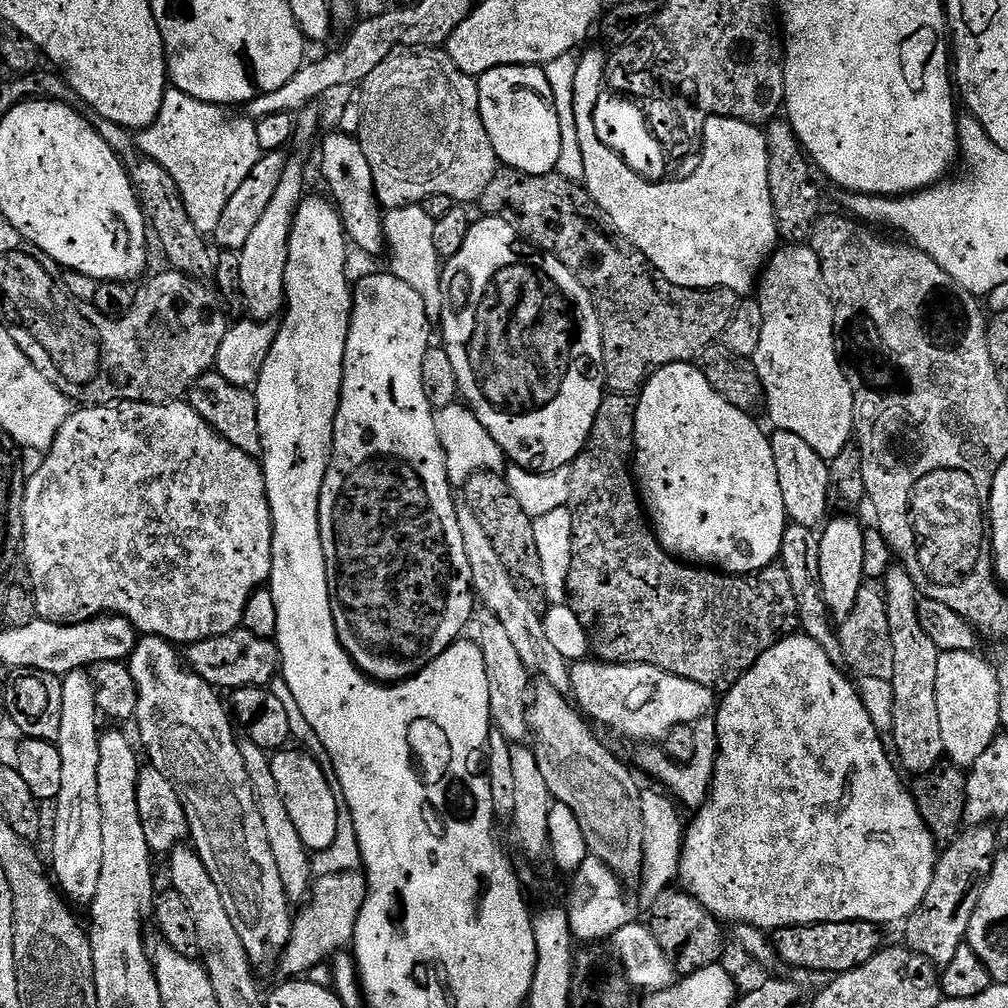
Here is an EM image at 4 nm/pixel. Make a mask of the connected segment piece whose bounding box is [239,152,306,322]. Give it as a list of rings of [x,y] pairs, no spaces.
[[[296,152],[287,157],[285,169],[282,170],[281,182],[271,199],[269,206],[263,211],[258,226],[251,232],[246,246],[239,250],[242,262],[242,298],[244,312],[257,322],[264,322],[276,307],[285,303],[284,275],[288,261],[288,239],[292,223],[296,217],[296,209],[300,201],[305,199],[304,192],[304,156]]]

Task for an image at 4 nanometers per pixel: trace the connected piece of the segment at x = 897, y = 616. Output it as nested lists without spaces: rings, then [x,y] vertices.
[[[893,566],[888,569],[882,581],[882,595],[886,602],[886,618],[890,618],[890,630],[894,642],[894,678],[891,680],[894,686],[894,730],[890,733],[890,740],[896,743],[895,755],[900,755],[899,763],[904,763],[903,771],[911,774],[923,774],[934,770],[945,759],[942,746],[942,725],[938,723],[938,694],[936,683],[938,682],[938,658],[940,651],[934,646],[930,634],[922,628],[922,622],[918,618],[918,593],[916,583],[903,566]]]

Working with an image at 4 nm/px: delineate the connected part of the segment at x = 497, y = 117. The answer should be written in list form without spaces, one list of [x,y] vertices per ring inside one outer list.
[[[511,64],[490,70],[479,77],[480,117],[490,134],[490,142],[496,151],[497,161],[501,165],[525,172],[531,176],[541,176],[556,171],[558,153],[562,151],[562,130],[558,130],[558,114],[549,99],[550,82],[546,82],[543,67],[535,64]]]

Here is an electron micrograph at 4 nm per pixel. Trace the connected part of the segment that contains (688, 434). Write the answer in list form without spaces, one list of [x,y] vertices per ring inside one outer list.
[[[692,362],[667,364],[664,368],[656,369],[649,376],[648,383],[639,389],[635,406],[634,479],[638,485],[644,511],[660,540],[660,545],[685,562],[691,562],[696,566],[711,566],[725,574],[755,574],[777,563],[786,527],[786,513],[782,502],[782,486],[778,486],[778,470],[774,466],[774,450],[769,433],[767,431],[764,433],[752,421],[755,419],[749,413],[730,406],[730,402],[726,402],[726,398],[722,398],[722,394],[718,394],[714,386],[710,386],[710,382],[706,382],[699,367]]]

